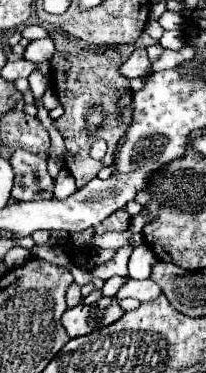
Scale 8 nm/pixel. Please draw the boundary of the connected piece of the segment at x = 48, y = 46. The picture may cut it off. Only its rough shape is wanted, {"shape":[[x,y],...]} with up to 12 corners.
{"shape":[[51,37],[31,41],[25,59],[39,65],[55,53]]}

